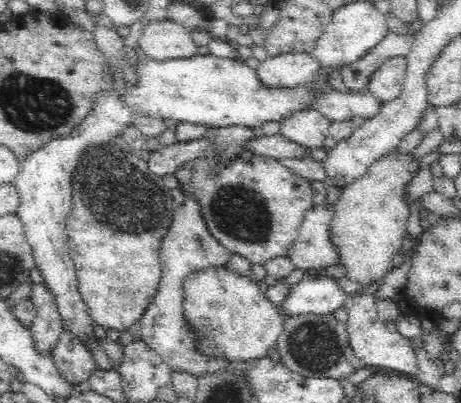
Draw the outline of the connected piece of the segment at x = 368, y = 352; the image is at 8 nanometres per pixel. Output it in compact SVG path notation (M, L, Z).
M369 294L352 296L346 303L347 308L347 334L349 334L348 346L351 346L353 354L367 366L379 366L398 370L415 377L418 368L416 356L408 343L408 339L399 333L391 333L386 328L386 322L381 319L376 306L377 299Z

